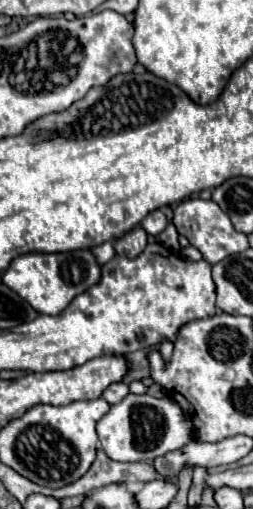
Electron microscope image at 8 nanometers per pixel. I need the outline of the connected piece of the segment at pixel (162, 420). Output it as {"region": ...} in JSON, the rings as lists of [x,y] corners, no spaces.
{"region":[[[127,395],[121,403],[113,405],[111,411],[99,419],[97,435],[105,453],[113,461],[135,463],[149,461],[159,455],[167,455],[187,445],[193,439],[193,423],[187,419],[175,399],[155,399],[151,395]]]}

